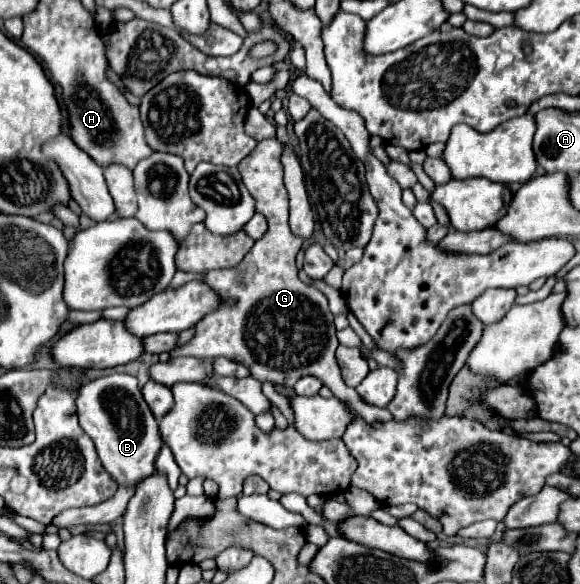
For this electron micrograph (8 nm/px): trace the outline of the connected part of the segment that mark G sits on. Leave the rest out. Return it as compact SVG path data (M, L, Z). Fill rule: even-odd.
M266 138L262 142L258 142L258 146L254 148L254 152L250 156L246 156L240 164L238 170L242 174L242 180L250 192L250 196L256 200L256 212L264 214L268 220L268 230L266 234L254 242L252 250L244 256L244 260L234 266L234 268L224 268L224 270L212 270L210 274L206 274L206 282L210 288L214 288L220 296L226 298L234 298L236 304L234 306L220 306L216 312L206 314L196 326L196 334L194 338L184 344L178 346L170 352L172 358L176 356L208 356L212 352L222 352L222 356L230 358L228 354L234 352L234 360L238 360L238 340L242 340L242 364L248 366L250 374L264 382L270 380L274 386L284 386L290 388L294 386L294 382L302 376L316 376L318 380L324 382L324 386L328 386L332 390L332 394L338 400L350 402L354 412L358 412L366 422L390 422L392 414L386 408L376 408L370 406L366 402L362 402L362 398L356 394L354 388L348 388L342 378L340 378L340 368L336 362L336 328L334 328L334 314L328 308L328 298L314 286L304 284L298 278L298 268L296 268L296 254L300 252L300 240L294 238L294 234L290 234L290 226L288 226L288 192L284 186L284 168L280 162L282 156L282 144L276 138ZM242 316L242 336L238 336L236 332L236 320L240 320Z

